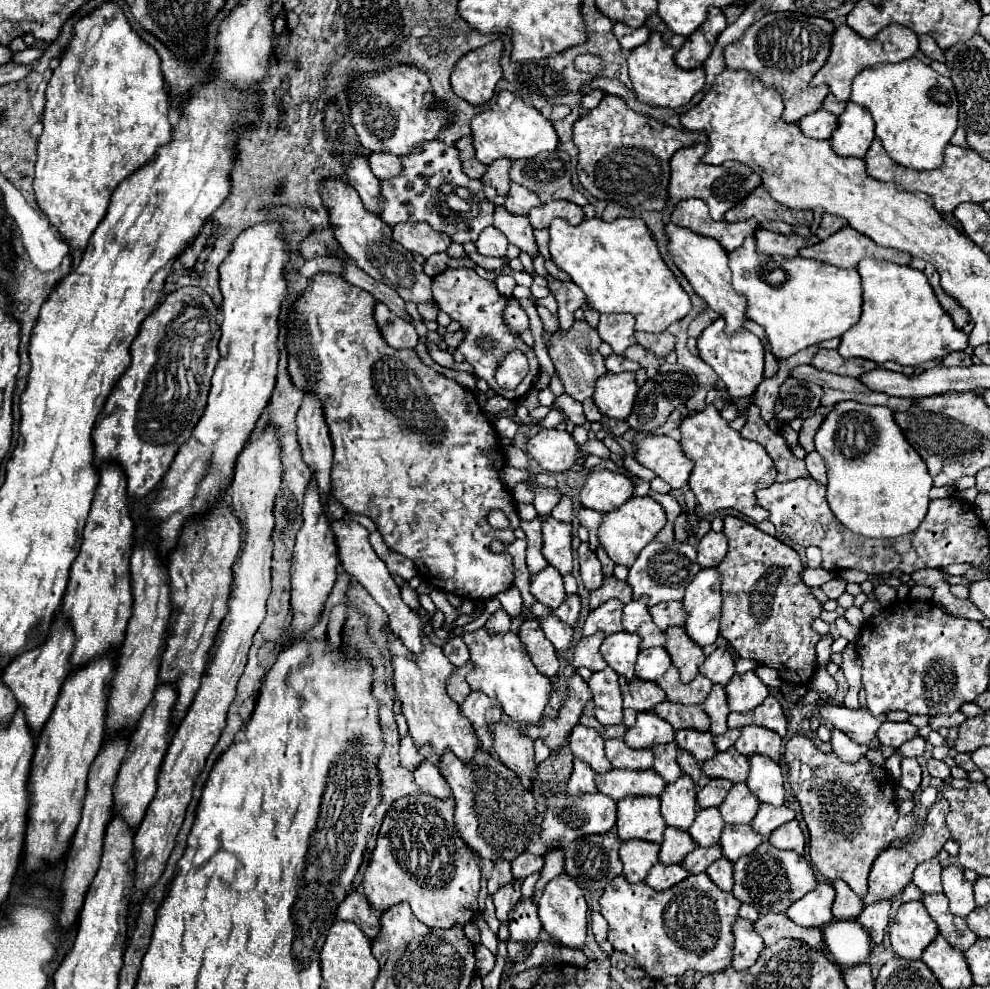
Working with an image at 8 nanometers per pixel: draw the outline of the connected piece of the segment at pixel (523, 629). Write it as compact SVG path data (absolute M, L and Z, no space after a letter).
M536 618L522 622L518 636L520 636L522 644L526 646L538 672L552 678L558 672L560 662L558 662L558 656L556 656L552 642L548 642L544 630L540 630L540 622L536 622Z

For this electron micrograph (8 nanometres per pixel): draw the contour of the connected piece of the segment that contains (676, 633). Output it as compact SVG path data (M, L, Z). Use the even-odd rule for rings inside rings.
M672 626L666 630L666 650L672 656L674 666L680 670L682 682L692 682L698 674L700 664L706 660L706 654L702 648L696 648L692 638L688 638L686 630L682 626Z

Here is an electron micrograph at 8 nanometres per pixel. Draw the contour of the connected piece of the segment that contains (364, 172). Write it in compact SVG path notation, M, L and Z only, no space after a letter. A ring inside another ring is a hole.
M356 156L346 172L348 184L358 190L364 206L368 212L376 214L376 194L380 194L380 180L368 170L368 162L360 156Z

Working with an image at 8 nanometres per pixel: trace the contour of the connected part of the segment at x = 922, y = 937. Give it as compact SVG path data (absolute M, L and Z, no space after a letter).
M922 902L900 904L890 926L892 950L906 960L918 960L924 948L938 936L936 922L924 910Z

